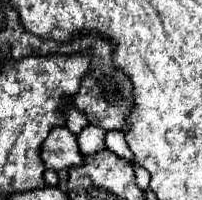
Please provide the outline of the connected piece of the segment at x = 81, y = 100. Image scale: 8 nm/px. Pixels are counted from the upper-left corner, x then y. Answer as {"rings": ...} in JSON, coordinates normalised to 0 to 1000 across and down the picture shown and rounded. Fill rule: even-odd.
{"rings":[[[460,195],[450,255],[460,255],[450,335],[411,385],[411,425],[391,465],[351,485],[351,525],[391,535],[431,575],[450,625],[480,625],[520,655],[589,645],[629,665],[639,655],[629,575],[639,575],[639,545],[658,535],[658,405],[639,405],[639,375],[559,335],[559,225],[530,195]]]}

